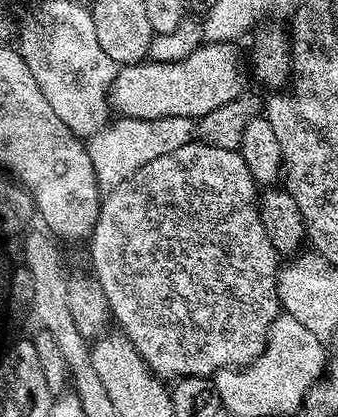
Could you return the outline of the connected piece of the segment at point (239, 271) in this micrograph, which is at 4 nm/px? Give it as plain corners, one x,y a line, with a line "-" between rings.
192,140
179,150
153,160
118,190
120,190
119,193
113,195
107,202
105,200
100,207
95,233
89,242
92,266
90,269
108,293
114,317
118,323
120,320
123,324
122,331
141,352
151,371
164,380
210,379
221,370
242,368
257,361
267,347
271,326
279,319
281,313
279,302
281,261
279,262
280,255
272,244
261,218
258,207
259,185
253,180
243,155
238,150
215,147
202,140

